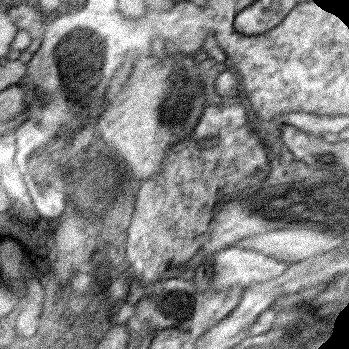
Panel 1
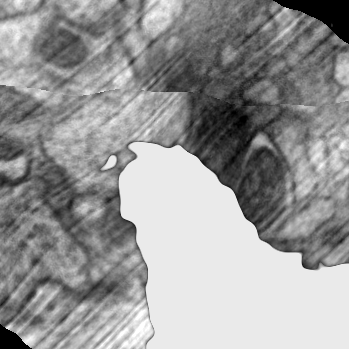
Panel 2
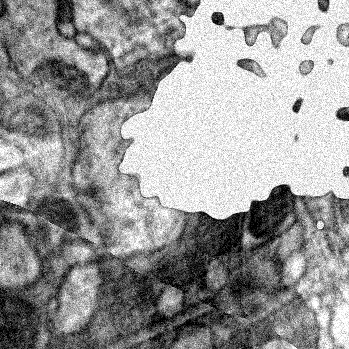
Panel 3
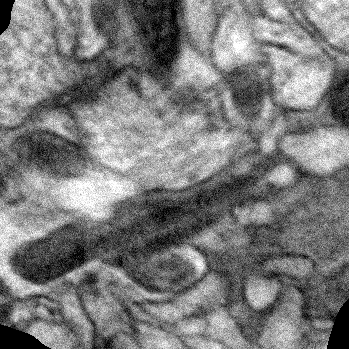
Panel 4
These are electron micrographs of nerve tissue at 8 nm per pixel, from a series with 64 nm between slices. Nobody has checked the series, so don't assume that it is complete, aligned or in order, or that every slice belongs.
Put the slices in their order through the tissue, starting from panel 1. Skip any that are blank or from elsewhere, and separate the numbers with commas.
1, 4, 2, 3

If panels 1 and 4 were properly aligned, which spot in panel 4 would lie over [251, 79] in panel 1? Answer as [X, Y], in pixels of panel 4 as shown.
[38, 94]

